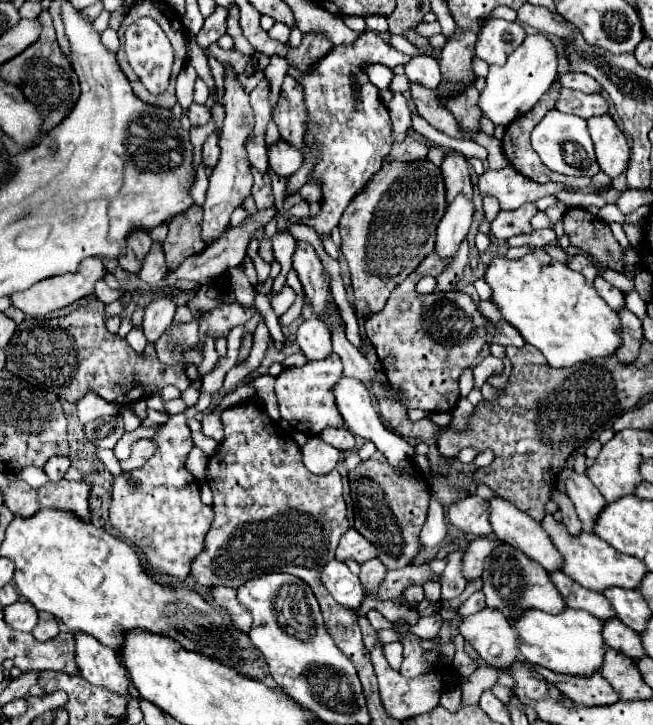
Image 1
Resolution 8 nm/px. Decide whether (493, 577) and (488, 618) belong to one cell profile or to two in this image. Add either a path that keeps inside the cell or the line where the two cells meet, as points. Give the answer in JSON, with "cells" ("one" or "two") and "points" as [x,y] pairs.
{"cells":"two","points":[[487,607],[499,610],[508,619]]}

